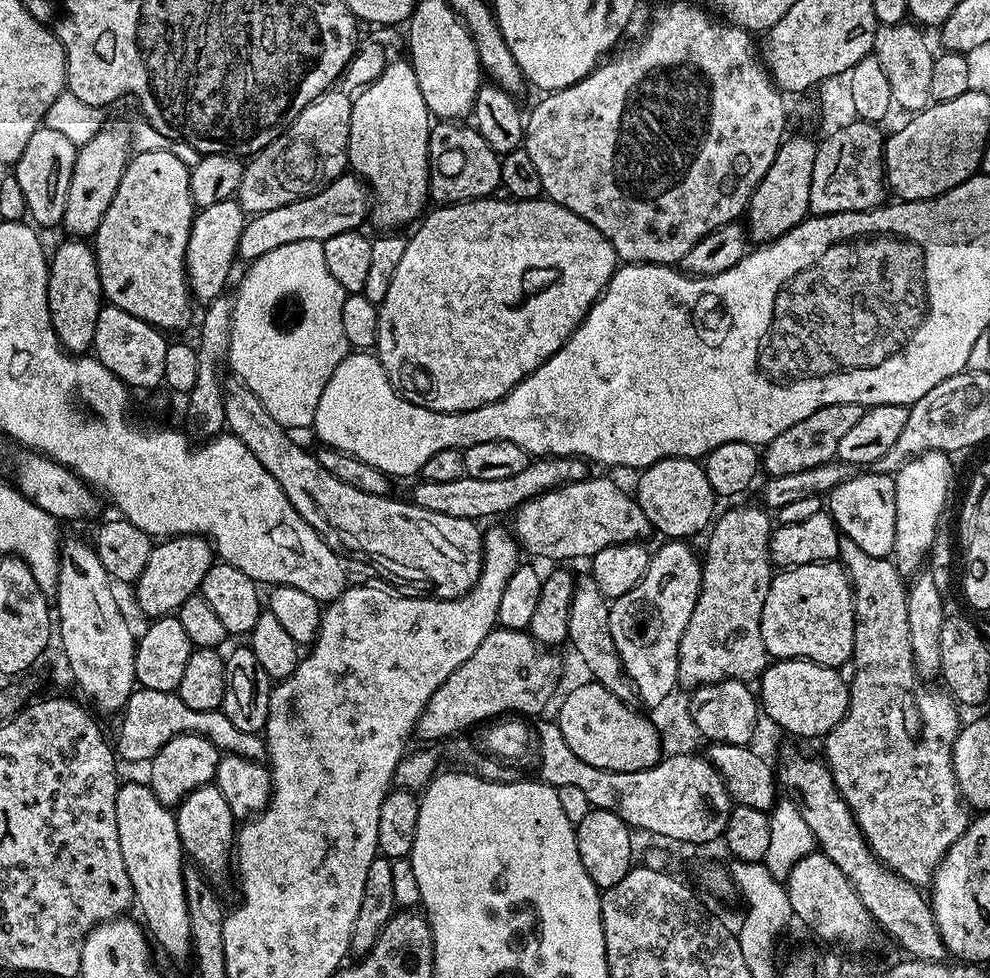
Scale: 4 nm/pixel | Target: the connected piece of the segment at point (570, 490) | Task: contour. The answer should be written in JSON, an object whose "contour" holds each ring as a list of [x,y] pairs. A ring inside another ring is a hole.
{"contour":[[[593,475],[587,480],[570,482],[525,501],[515,509],[514,535],[523,551],[541,556],[552,562],[568,562],[579,556],[591,558],[598,550],[606,550],[611,544],[631,544],[650,532],[648,519],[642,514],[638,502],[628,496],[612,480]]]}

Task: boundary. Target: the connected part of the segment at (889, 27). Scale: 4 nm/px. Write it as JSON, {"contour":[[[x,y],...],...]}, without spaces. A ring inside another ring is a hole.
{"contour":[[[915,23],[880,24],[876,29],[872,51],[882,62],[882,71],[890,82],[890,94],[893,105],[897,109],[904,109],[913,114],[927,108],[932,95],[930,94],[930,77],[934,71],[936,56],[928,45],[928,40],[920,32]]]}

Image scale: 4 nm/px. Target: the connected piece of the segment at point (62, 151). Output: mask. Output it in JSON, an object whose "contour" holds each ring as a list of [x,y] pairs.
{"contour":[[[43,126],[34,130],[30,142],[26,142],[26,150],[22,150],[22,158],[18,158],[14,166],[14,175],[18,186],[22,186],[22,195],[26,198],[28,216],[33,225],[44,229],[63,221],[77,151],[78,145],[70,142],[70,138]]]}

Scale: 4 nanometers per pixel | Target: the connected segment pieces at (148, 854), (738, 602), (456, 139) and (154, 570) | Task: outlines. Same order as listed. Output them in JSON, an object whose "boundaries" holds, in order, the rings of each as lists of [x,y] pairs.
{"boundaries":[[[[121,783],[116,795],[118,814],[118,846],[122,846],[122,862],[126,862],[126,874],[130,874],[130,886],[135,907],[144,915],[143,927],[166,955],[184,960],[193,955],[190,934],[190,910],[186,910],[184,869],[186,857],[178,838],[176,817],[167,804],[158,802],[154,790],[147,783]]],[[[752,504],[723,512],[715,517],[707,533],[708,545],[704,552],[702,548],[700,593],[678,646],[681,689],[695,690],[702,684],[723,680],[752,682],[770,663],[762,642],[762,606],[766,606],[766,594],[774,575],[772,555],[768,553],[774,520],[763,507],[755,508]]],[[[440,122],[428,134],[428,194],[437,205],[483,200],[500,188],[500,156],[464,122]]],[[[170,536],[161,539],[152,549],[141,576],[135,580],[136,604],[148,618],[175,613],[186,598],[197,595],[202,578],[214,563],[214,549],[203,536]]]]}

